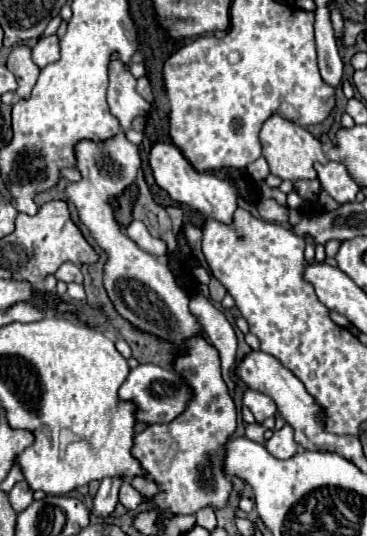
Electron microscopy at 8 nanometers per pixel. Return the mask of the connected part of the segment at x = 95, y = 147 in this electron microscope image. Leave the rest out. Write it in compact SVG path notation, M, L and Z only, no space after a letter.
M118 132L104 142L76 142L74 156L82 180L70 182L64 188L64 196L76 206L80 222L90 230L96 244L108 254L104 264L104 288L114 302L114 308L134 326L186 350L176 358L174 368L192 386L194 400L176 420L164 426L148 426L144 432L138 432L136 458L140 458L140 464L148 470L148 480L160 486L156 502L162 508L168 508L174 514L196 514L206 506L222 508L232 492L232 484L224 470L220 470L220 462L224 462L224 442L228 442L230 434L236 430L236 406L220 374L218 350L202 338L200 324L188 308L190 298L176 284L168 262L138 248L136 242L120 230L112 210L112 200L136 182L138 170L142 168L138 146L128 142L124 132Z

